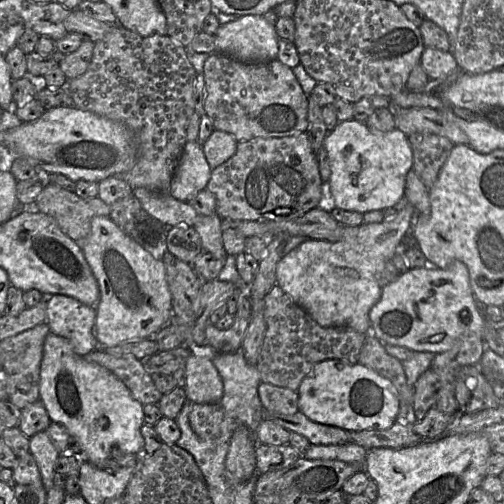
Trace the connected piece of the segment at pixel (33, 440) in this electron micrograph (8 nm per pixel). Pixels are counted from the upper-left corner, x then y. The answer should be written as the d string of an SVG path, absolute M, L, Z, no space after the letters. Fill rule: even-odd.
M46 431L36 433L30 437L29 451L39 468L43 487L46 490L54 487L55 464L60 453Z

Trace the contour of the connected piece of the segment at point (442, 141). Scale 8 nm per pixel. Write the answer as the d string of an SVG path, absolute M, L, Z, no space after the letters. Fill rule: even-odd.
M414 133L408 140L413 152L413 169L430 192L455 145L446 137L430 133Z

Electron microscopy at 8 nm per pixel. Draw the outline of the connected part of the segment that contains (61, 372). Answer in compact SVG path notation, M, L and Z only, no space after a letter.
M52 332L46 336L43 346L39 399L44 403L51 421L65 426L78 440L83 461L89 461L94 466L102 468L113 448L123 453L139 454L139 457L148 456L144 452L144 438L141 434L141 427L144 424L143 404L132 396L126 385L111 371L79 356L67 338Z

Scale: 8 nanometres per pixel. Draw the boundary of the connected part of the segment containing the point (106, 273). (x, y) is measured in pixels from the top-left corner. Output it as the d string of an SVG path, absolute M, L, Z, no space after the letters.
M109 216L94 217L89 235L80 245L100 291L94 325L98 343L111 347L147 338L155 340L155 334L171 322L172 314L172 298L163 262L155 259Z

